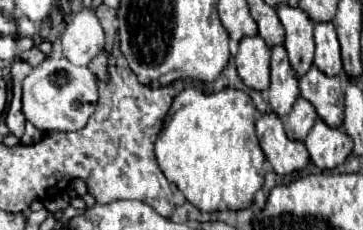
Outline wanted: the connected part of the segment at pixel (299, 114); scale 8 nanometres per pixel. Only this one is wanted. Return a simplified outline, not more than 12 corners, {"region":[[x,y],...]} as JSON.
{"region":[[299,97],[285,117],[289,137],[303,141],[317,121],[315,107]]}

